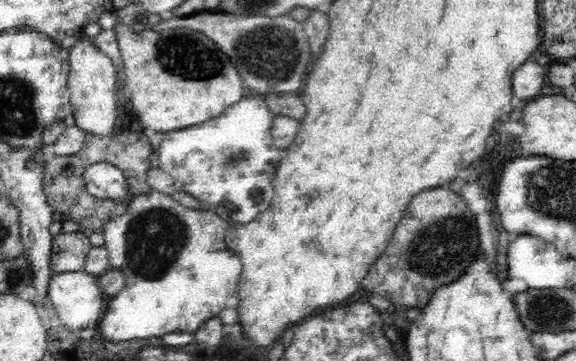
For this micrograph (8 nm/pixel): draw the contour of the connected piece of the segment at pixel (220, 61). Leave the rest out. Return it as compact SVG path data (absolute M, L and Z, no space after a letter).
M119 21L114 25L114 30L124 64L124 89L128 93L139 123L144 125L149 133L176 131L196 123L204 123L204 120L214 119L248 93L236 64L228 59L228 55L224 55L224 51L220 51L220 47L216 47L212 39L200 31L188 28L150 28L136 33L132 23L124 24Z

